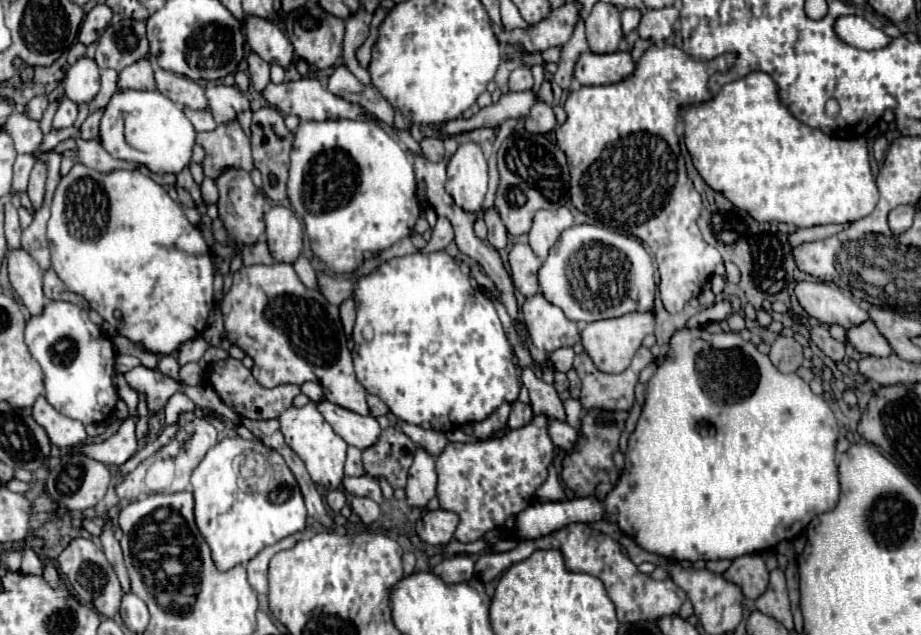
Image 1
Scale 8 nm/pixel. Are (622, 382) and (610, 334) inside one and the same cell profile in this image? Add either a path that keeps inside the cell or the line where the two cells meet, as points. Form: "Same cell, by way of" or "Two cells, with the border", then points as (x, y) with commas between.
Two cells, with the border (585, 352), (591, 357), (597, 369), (605, 373), (617, 374), (622, 373), (629, 367), (635, 353), (644, 344)

